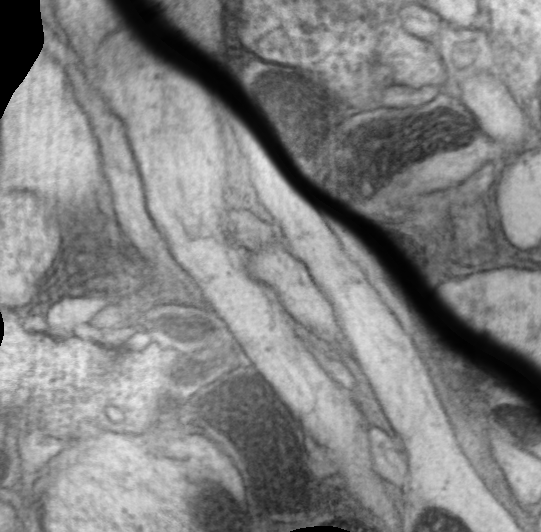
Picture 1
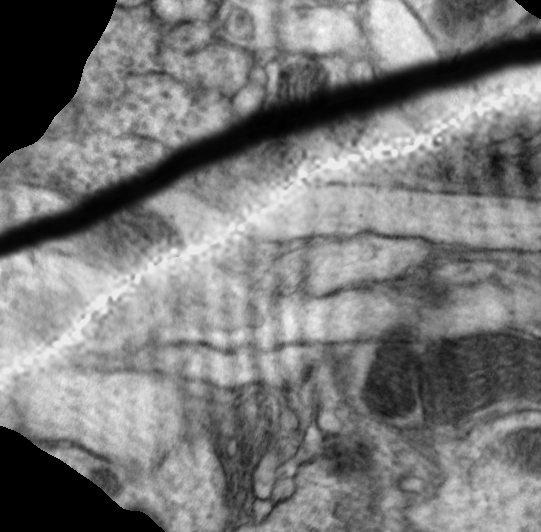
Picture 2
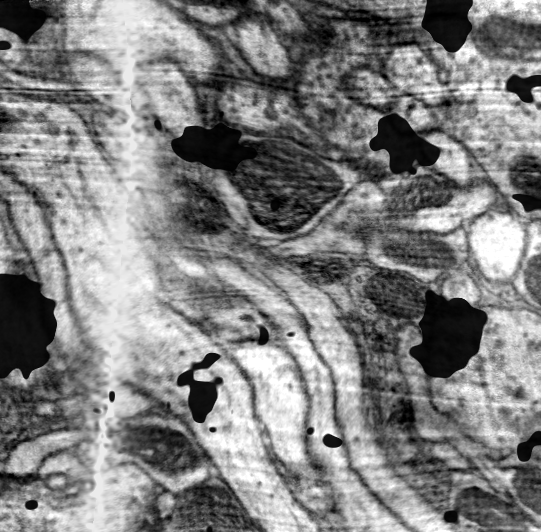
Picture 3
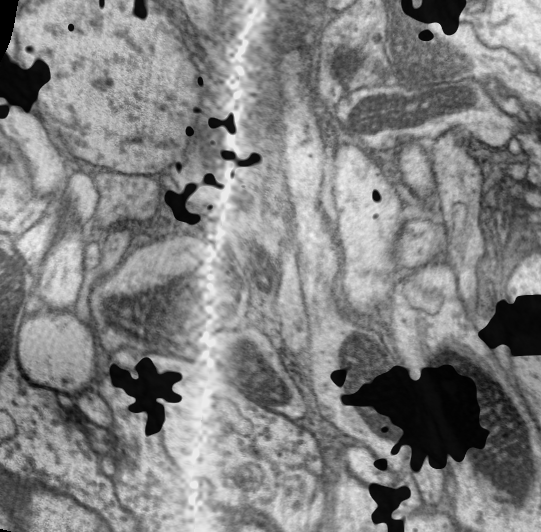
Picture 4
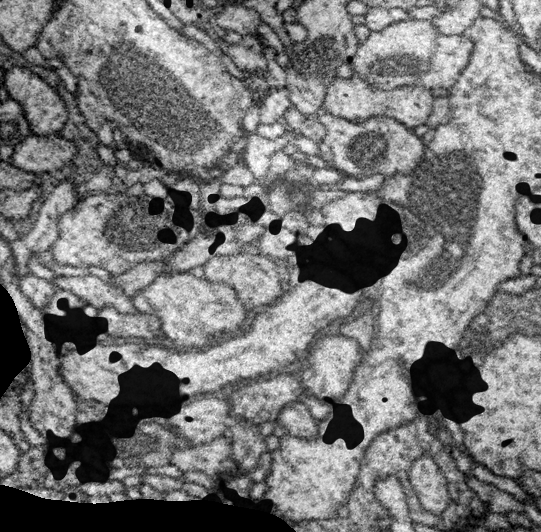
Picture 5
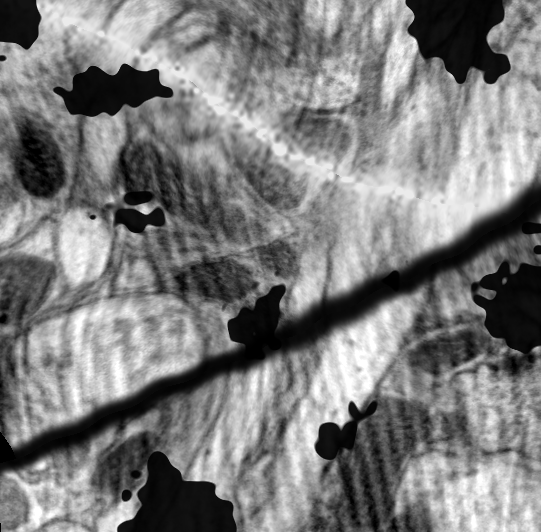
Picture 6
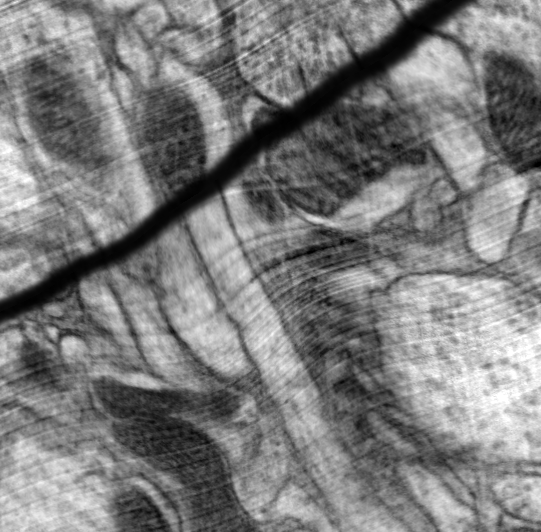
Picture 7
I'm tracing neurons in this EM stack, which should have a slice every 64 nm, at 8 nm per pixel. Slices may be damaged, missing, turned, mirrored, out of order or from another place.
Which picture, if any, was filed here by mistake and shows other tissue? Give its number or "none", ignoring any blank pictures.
5

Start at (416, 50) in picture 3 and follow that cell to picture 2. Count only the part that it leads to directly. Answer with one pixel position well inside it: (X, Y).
(174, 4)

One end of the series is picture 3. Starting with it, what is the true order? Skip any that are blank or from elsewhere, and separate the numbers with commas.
3, 6, 1, 2, 7, 4

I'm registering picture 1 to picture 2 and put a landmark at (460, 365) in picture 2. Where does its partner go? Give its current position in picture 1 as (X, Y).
(246, 395)

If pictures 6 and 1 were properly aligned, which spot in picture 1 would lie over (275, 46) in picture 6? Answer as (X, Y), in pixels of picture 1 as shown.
(339, 17)

